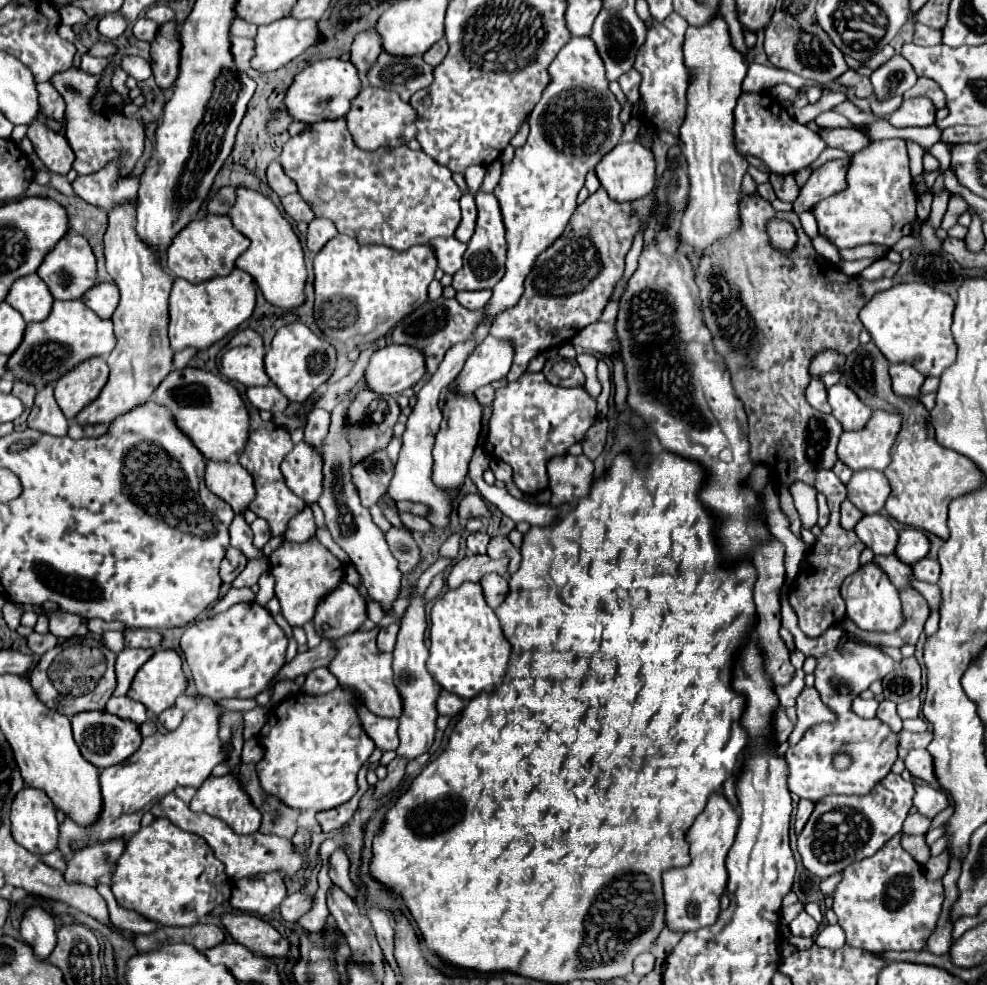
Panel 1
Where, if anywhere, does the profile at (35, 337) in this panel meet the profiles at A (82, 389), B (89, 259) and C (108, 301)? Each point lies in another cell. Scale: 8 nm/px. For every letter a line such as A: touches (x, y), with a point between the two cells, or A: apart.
A: touches (78, 365)
B: touches (68, 300)
C: touches (94, 311)

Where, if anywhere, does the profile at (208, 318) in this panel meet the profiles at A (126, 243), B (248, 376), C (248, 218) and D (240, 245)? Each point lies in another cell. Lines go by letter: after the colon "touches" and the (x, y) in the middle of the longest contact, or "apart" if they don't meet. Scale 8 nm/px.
A: touches (168, 307)
B: touches (233, 332)
C: touches (249, 275)
D: touches (204, 281)

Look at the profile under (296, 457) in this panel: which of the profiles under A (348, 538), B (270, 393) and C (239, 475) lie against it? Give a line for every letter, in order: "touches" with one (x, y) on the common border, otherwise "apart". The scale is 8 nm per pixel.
A: touches (322, 476)
B: apart
C: apart

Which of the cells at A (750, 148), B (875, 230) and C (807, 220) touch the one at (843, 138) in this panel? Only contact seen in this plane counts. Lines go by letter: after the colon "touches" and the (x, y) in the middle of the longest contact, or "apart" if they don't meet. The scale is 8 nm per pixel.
A: touches (822, 138)
B: touches (862, 149)
C: apart

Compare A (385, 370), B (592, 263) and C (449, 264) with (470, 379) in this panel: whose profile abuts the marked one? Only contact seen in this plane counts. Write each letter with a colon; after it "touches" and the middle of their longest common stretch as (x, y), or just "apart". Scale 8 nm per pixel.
A: apart
B: touches (511, 347)
C: apart

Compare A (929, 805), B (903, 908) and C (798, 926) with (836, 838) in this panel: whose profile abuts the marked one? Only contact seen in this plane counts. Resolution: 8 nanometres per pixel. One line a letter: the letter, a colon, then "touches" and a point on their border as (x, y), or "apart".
A: touches (914, 793)
B: touches (872, 855)
C: apart

